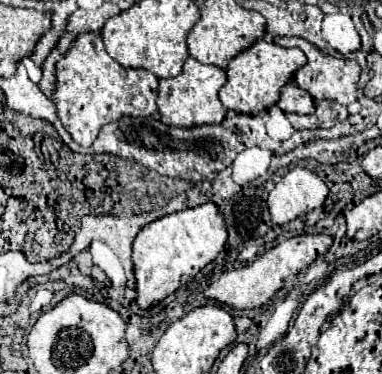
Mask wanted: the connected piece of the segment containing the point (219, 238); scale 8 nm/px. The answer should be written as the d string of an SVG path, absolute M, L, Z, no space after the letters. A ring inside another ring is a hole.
M204 203L192 209L164 215L142 227L134 239L132 249L138 307L148 309L150 305L172 295L180 287L182 275L196 275L218 257L226 245L226 237L228 233L224 219L214 203Z

